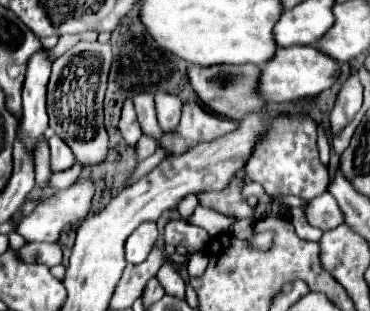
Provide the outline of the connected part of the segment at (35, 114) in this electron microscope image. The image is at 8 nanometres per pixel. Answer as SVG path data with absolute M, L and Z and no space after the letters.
M41 48L37 54L29 58L27 76L23 84L23 122L19 130L19 138L33 152L33 142L47 128L47 112L45 112L45 90L51 74L49 50Z

